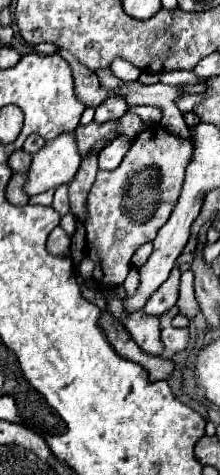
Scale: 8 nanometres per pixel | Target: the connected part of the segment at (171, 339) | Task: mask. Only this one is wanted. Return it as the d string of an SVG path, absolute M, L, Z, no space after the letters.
M163 328L161 330L161 342L169 352L181 352L187 346L189 330L187 328Z

